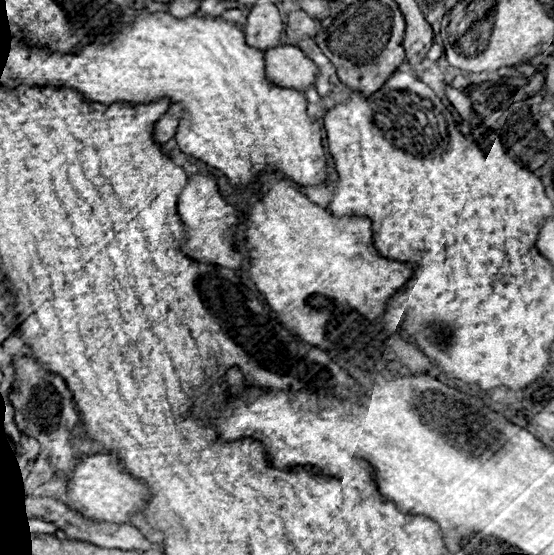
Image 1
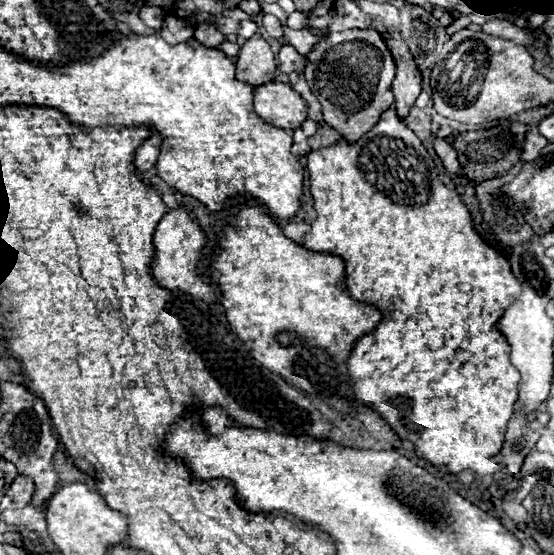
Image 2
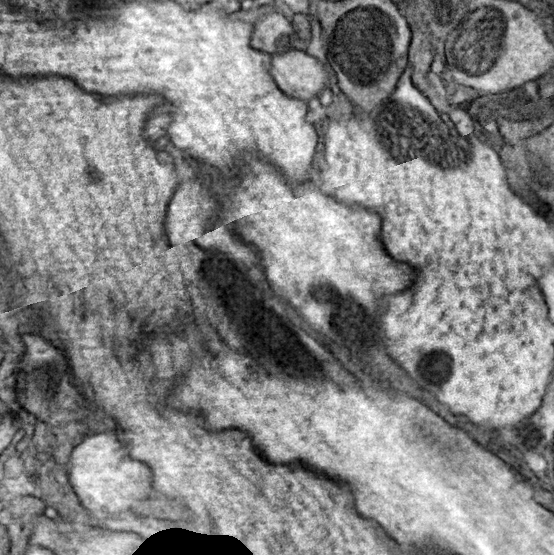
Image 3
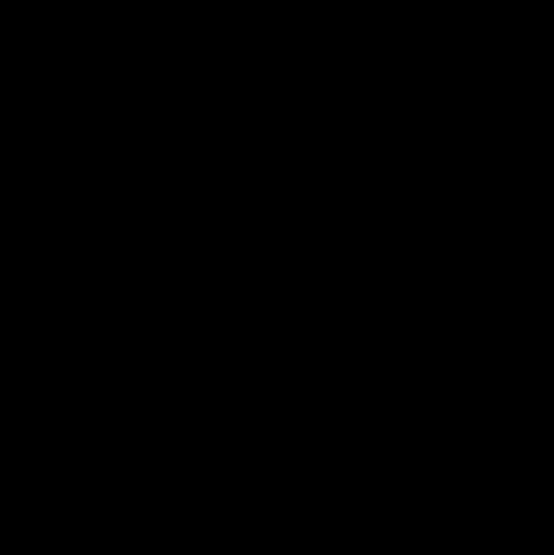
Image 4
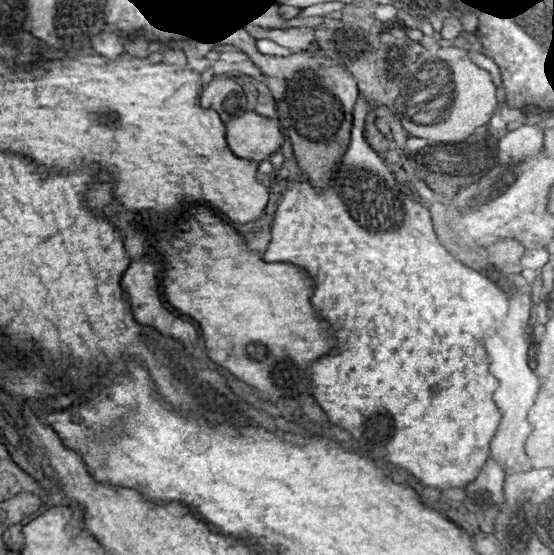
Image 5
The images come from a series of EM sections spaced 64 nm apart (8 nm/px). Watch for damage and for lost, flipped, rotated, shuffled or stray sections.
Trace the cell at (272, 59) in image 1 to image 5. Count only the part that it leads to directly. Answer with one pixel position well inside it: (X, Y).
(252, 136)

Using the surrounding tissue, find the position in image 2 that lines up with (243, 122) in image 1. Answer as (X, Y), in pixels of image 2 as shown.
(226, 155)

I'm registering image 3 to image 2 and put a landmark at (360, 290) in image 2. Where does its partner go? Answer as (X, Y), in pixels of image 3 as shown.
(397, 248)

